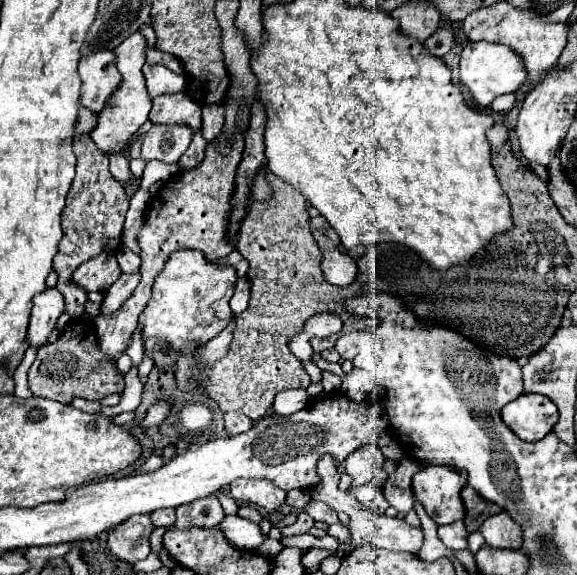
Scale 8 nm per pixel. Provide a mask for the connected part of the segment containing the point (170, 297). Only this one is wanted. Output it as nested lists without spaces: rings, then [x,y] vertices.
[[[179,250],[171,254],[165,270],[153,284],[151,300],[139,314],[145,354],[159,370],[177,366],[183,354],[181,350],[187,344],[203,346],[227,326],[231,318],[229,298],[233,296],[235,280],[237,274],[231,266],[213,266],[205,262],[203,254],[197,250]]]

